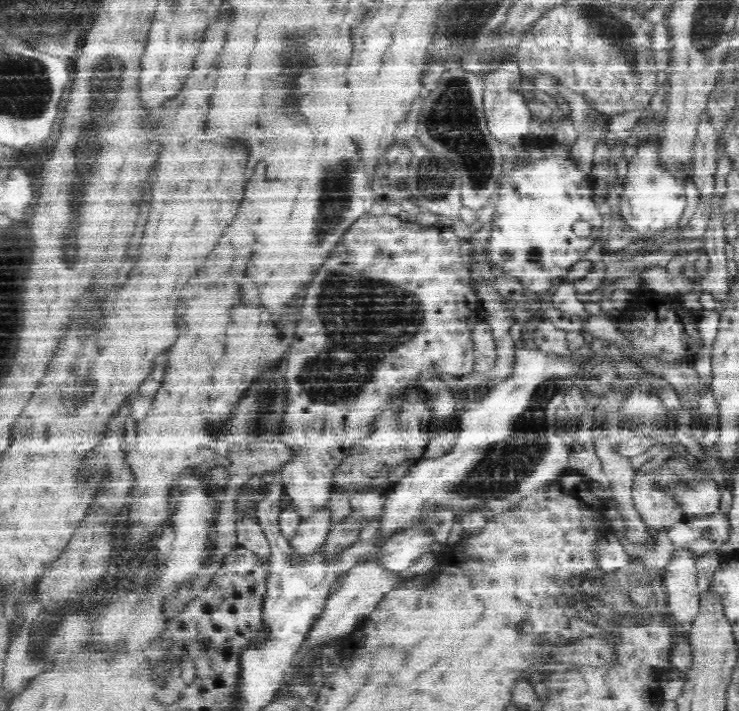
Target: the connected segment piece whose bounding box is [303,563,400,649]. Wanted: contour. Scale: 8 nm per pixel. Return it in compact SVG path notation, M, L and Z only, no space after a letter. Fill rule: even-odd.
M364 563L347 572L335 591L327 598L324 612L311 627L303 647L312 648L316 642L320 642L324 638L334 638L340 634L346 636L348 632L354 632L356 626L374 611L374 606L382 598L382 594L392 590L399 582L400 580L394 573L376 565L376 563Z

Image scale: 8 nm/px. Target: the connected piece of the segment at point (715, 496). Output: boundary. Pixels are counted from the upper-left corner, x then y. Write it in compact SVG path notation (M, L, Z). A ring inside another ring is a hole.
M698 480L686 486L686 490L678 490L676 497L680 506L690 516L712 515L719 512L722 502L722 490L712 480Z

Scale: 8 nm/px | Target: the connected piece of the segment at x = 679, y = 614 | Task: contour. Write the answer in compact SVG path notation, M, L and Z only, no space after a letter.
M677 550L663 581L667 590L669 619L686 626L693 622L701 607L695 560L691 554Z

